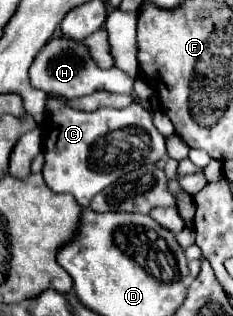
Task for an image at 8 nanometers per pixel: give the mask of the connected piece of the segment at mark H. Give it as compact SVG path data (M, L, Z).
M53 36L37 54L29 68L29 80L33 88L43 90L47 96L57 96L57 98L77 98L77 96L87 96L97 90L107 90L107 92L117 92L117 94L131 94L133 90L133 78L117 68L103 70L95 64L95 60L89 56L87 48L83 42L69 40L65 36Z

